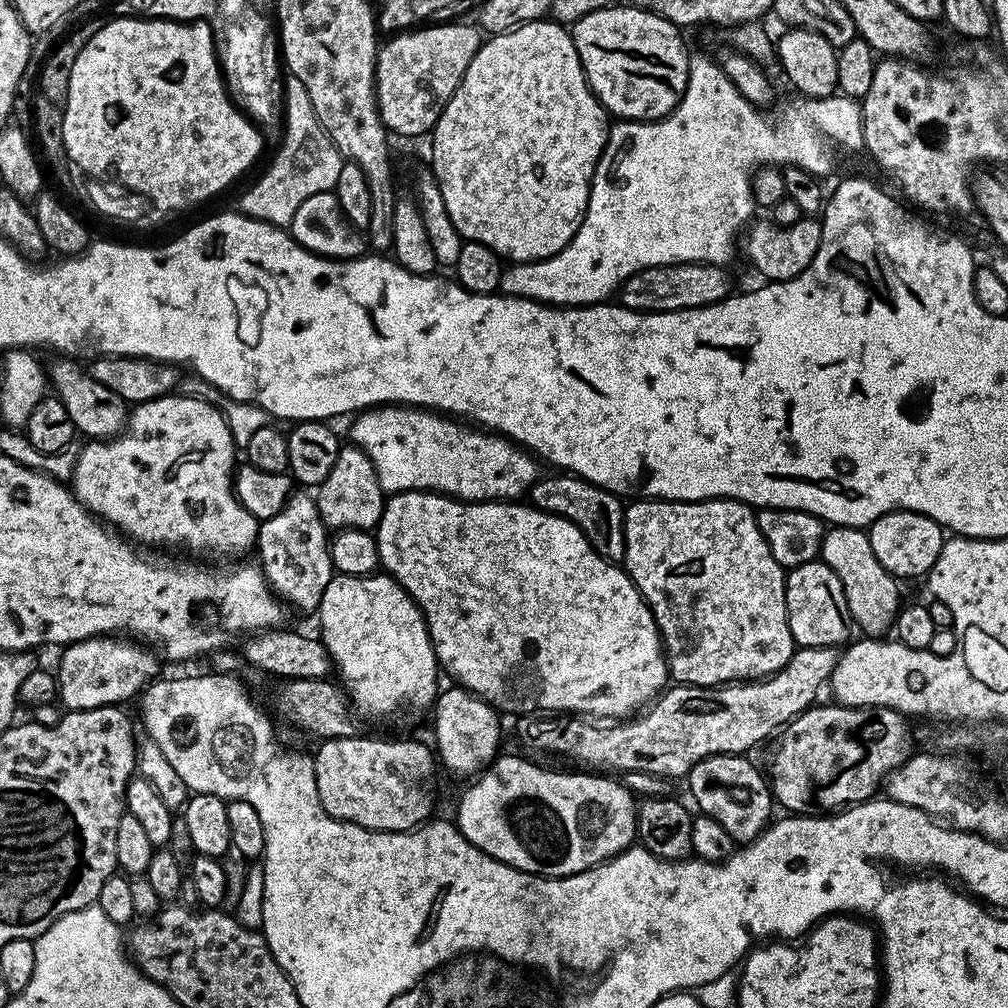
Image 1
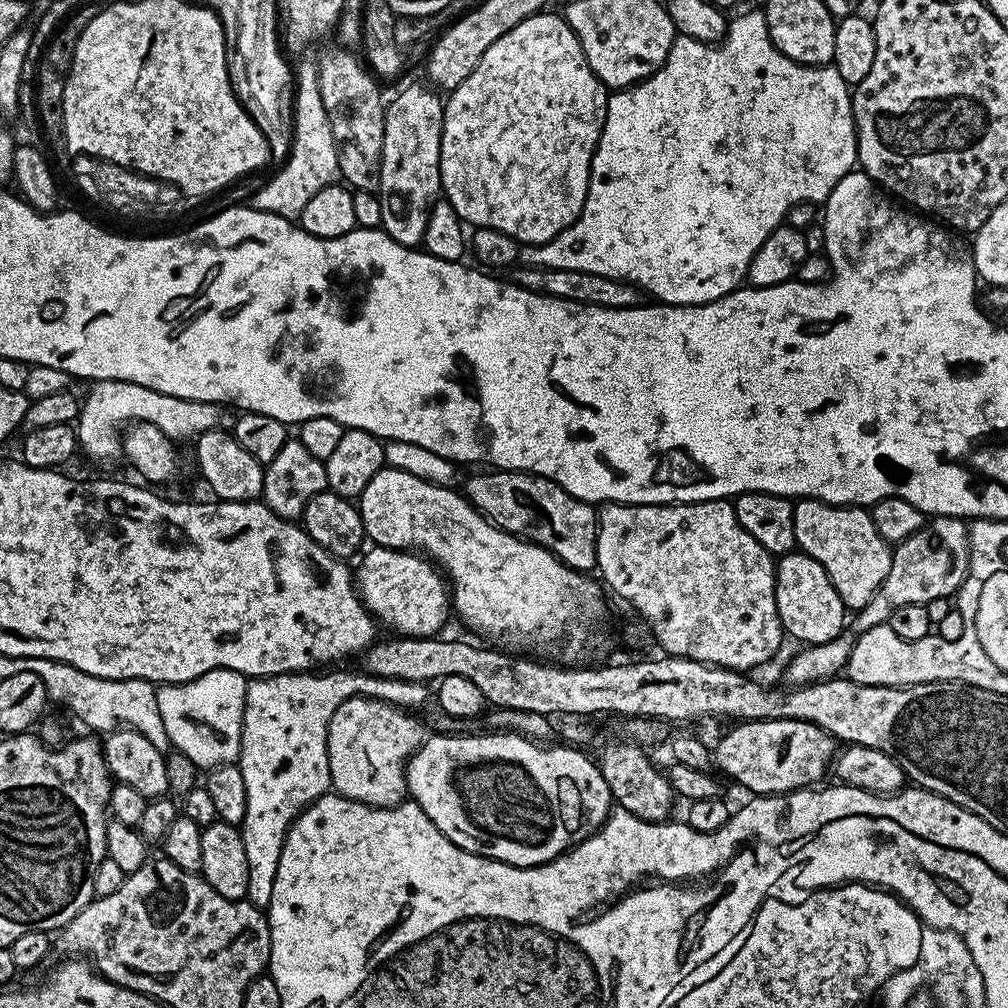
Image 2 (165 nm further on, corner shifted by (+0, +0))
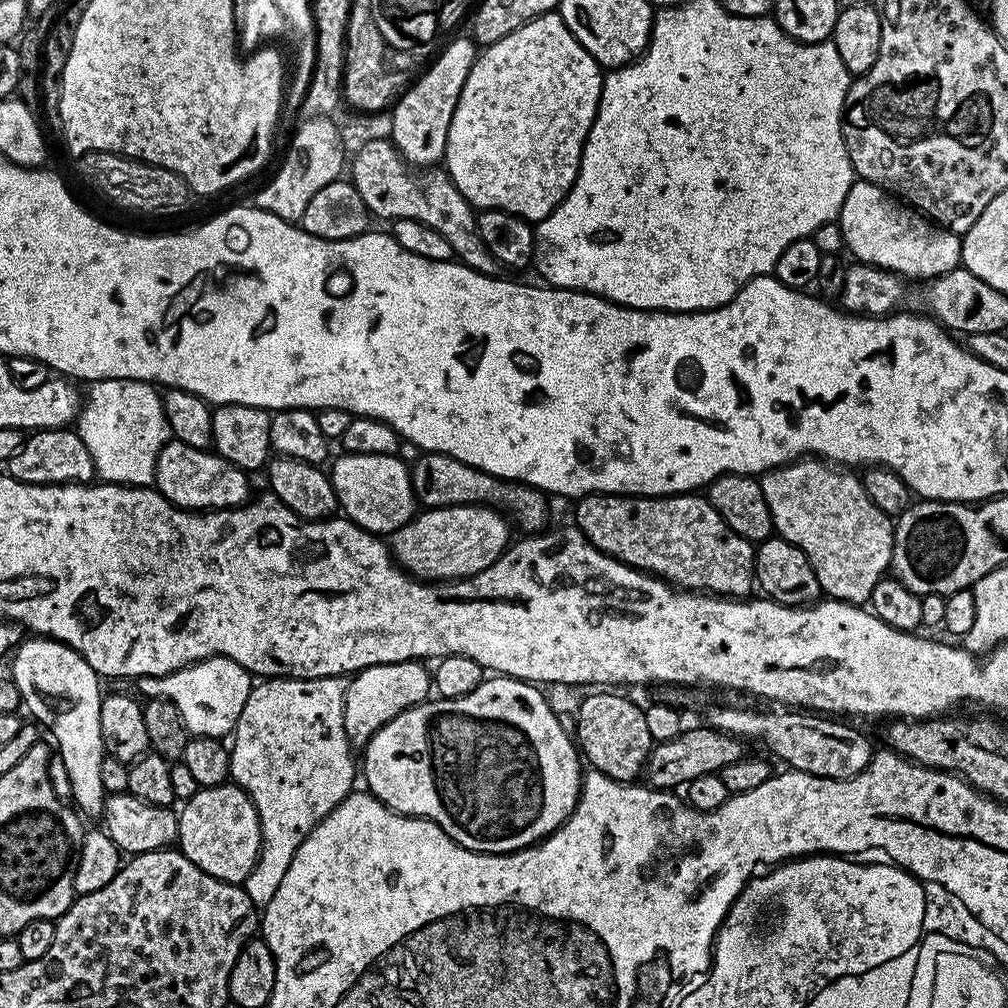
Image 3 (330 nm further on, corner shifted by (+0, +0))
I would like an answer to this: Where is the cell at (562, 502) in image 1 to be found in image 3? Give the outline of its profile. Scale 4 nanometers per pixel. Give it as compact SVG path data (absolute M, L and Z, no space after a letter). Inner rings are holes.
M425 452L417 457L416 465L413 463L410 468L412 489L425 509L482 504L486 508L499 510L515 527L517 524L521 528L521 533L545 531L549 497L539 488L519 482L505 482L501 476L483 472L466 462L458 462L458 458L450 458L441 452Z

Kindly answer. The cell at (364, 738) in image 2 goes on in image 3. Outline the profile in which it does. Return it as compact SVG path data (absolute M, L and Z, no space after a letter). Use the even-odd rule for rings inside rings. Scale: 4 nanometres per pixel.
M407 660L397 664L379 664L364 668L355 673L348 681L346 706L344 707L344 725L346 738L353 749L362 750L398 714L424 703L433 691L429 669L418 660Z

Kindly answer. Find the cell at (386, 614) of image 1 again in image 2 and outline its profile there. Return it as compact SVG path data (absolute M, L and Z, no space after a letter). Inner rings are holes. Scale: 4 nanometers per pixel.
M379 546L369 549L359 557L360 569L357 567L354 572L354 583L364 607L383 627L385 624L393 628L393 633L401 637L437 635L448 620L448 612L450 616L450 592L437 565L412 550Z

